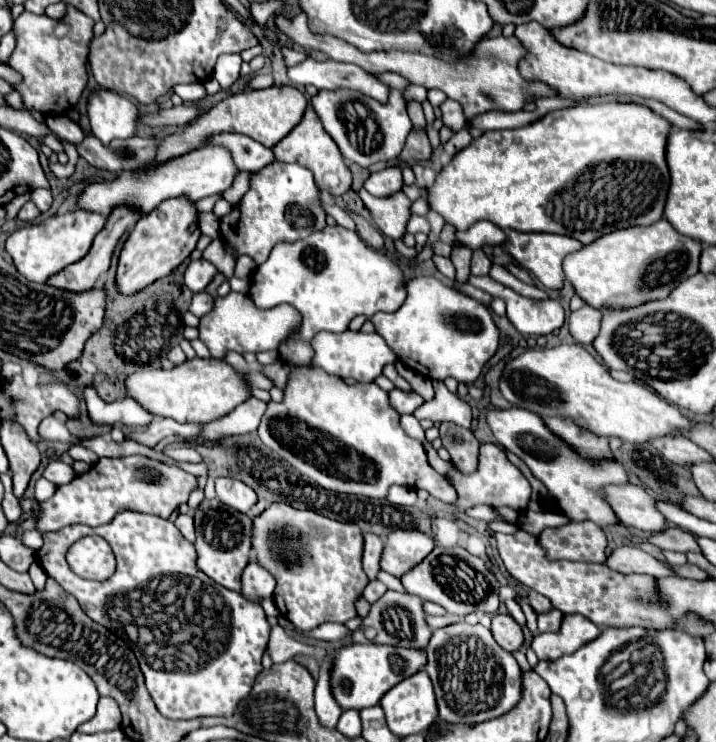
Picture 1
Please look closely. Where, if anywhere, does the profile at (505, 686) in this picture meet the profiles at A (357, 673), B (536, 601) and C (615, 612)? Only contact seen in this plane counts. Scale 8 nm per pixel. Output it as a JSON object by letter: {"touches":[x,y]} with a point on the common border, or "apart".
{"A":{"touches":[426,656]},"B":"apart","C":"apart"}

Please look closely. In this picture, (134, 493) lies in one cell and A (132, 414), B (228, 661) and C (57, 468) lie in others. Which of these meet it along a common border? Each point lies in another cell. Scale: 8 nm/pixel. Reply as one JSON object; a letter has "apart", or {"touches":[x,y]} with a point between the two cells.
{"A":"apart","B":{"touches":[108,521]},"C":{"touches":[67,482]}}

